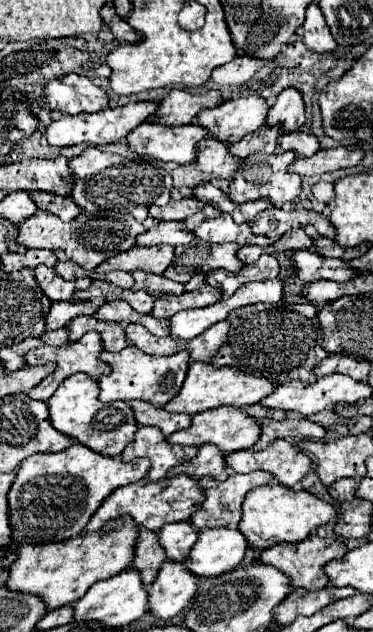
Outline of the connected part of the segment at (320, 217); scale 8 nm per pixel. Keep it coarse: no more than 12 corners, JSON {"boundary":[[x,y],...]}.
{"boundary":[[270,206],[250,226],[270,240],[294,226],[312,224],[320,236],[334,238],[324,214],[304,208]]}

